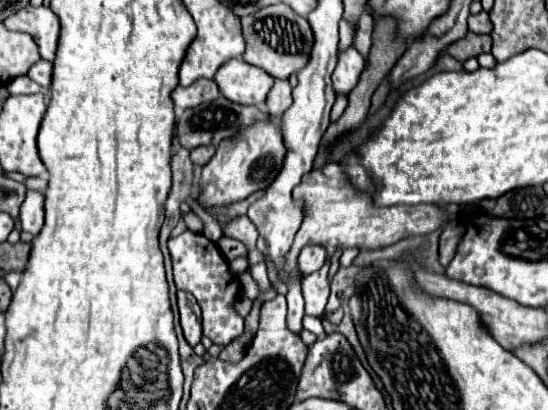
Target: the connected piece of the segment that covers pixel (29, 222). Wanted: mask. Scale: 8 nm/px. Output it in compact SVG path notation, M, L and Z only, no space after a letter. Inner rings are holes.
M28 191L26 201L20 207L20 227L32 235L38 235L44 225L44 197L38 191Z

